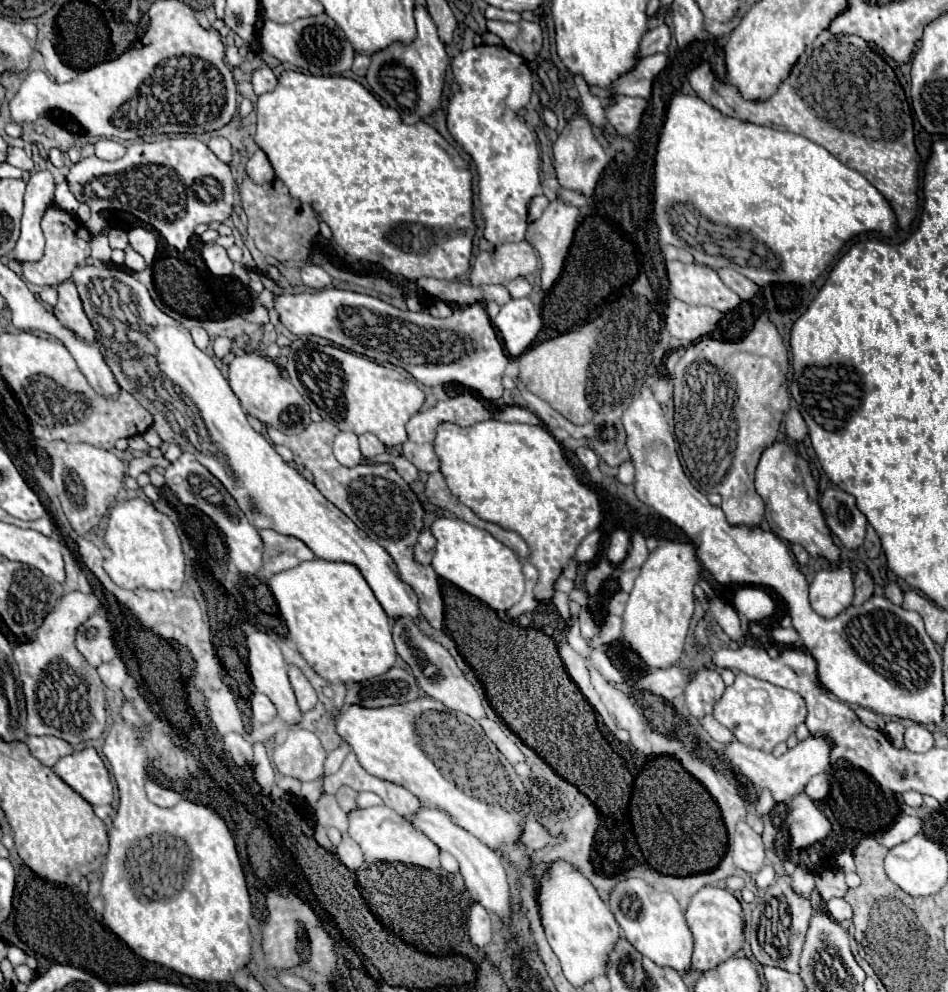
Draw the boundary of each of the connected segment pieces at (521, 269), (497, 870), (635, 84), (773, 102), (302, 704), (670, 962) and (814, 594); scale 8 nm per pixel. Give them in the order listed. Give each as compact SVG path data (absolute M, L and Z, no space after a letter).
M506 243L494 247L492 251L484 251L474 259L470 271L470 283L480 285L504 285L520 275L530 275L538 269L538 255L532 245Z
M422 809L416 815L414 825L424 835L428 835L440 849L452 853L458 859L460 873L464 877L466 889L468 889L470 897L476 903L480 903L488 911L498 913L502 919L508 919L512 915L512 903L510 903L510 889L508 889L508 881L506 881L506 871L502 867L500 857L488 845L484 845L478 837L474 837L472 833L468 833L466 829L458 827L456 823L452 823L452 819L448 817L448 813L442 813L438 809Z
M664 53L648 55L648 57L640 59L640 63L630 73L626 73L622 79L618 79L612 87L612 91L618 95L648 99L652 93L652 83L666 69L666 65L668 65L668 55L664 55Z
M822 31L768 101L744 101L738 89L718 81L706 63L696 67L688 81L698 97L726 117L754 125L786 127L786 131L822 145L838 161L864 175L890 201L900 229L908 231L912 227L918 211L920 155L914 143L911 107L894 71L864 39Z
M290 667L288 669L288 677L292 683L292 689L296 693L296 701L302 713L310 711L316 705L316 691L312 689L312 685L308 683L308 679L302 675L302 671L298 667Z
M622 879L612 891L608 905L614 911L624 937L634 945L634 949L638 949L638 953L652 959L658 967L670 967L678 973L686 973L690 969L690 957L694 949L692 933L674 895L660 893L642 879Z
M848 567L822 569L810 583L810 605L812 609L830 619L850 607L854 599L854 583Z

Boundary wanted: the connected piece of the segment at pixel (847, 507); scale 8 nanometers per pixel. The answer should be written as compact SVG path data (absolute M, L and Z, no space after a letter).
M826 489L820 507L830 531L842 541L842 545L858 549L866 535L866 517L856 507L854 497L842 489Z

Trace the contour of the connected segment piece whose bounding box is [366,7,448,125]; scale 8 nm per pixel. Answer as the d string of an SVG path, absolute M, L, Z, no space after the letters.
M416 7L414 11L418 37L410 45L392 43L390 47L374 53L370 57L370 69L366 81L374 95L378 95L388 107L396 109L402 117L402 123L414 125L426 119L440 107L442 89L444 89L444 73L448 67L446 47L438 39L436 25L424 7Z

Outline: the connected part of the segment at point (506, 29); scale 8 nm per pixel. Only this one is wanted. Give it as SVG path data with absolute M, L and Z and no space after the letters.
M488 19L486 27L490 33L498 35L512 53L518 53L526 61L536 59L542 47L542 29L538 23L528 23L528 21L504 23Z

